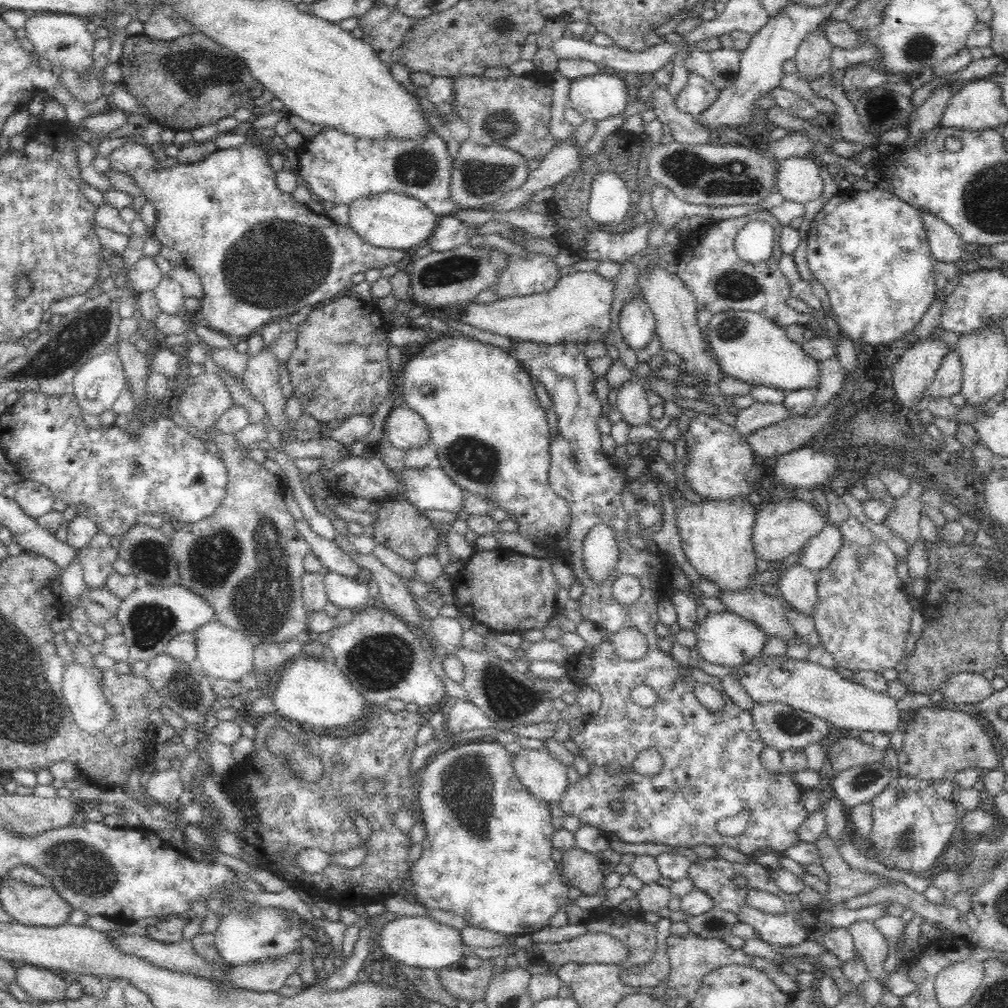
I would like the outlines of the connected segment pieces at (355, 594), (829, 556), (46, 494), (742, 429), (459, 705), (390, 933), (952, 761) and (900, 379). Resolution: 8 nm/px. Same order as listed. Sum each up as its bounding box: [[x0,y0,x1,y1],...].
[[323,572,368,610],[798,525,843,573],[14,478,55,520],[734,402,791,439],[445,700,494,735],[374,916,464,970],[898,705,1001,785],[890,336,948,408]]

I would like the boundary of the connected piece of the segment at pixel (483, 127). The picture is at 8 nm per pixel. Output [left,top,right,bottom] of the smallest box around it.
[454,70,559,159]

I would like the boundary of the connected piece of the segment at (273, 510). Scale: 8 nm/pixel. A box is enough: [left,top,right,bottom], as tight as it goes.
[169,432,311,647]

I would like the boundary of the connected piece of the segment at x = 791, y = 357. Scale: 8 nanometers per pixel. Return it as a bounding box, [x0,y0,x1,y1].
[707,309,819,391]

